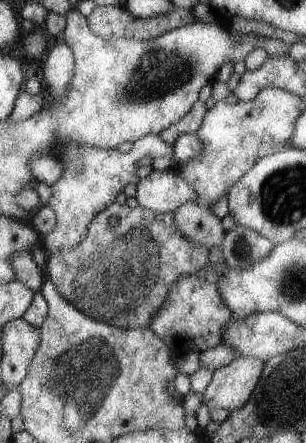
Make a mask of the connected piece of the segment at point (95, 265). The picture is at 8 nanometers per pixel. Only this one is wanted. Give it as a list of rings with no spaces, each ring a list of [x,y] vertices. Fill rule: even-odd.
[[[113,202],[110,206],[101,210],[101,212],[99,212],[99,214],[97,214],[91,222],[89,222],[85,238],[83,238],[83,240],[81,240],[75,248],[71,248],[71,250],[67,250],[67,252],[47,254],[45,276],[47,276],[47,278],[55,284],[55,290],[59,292],[59,296],[61,296],[64,300],[67,300],[67,303],[71,304],[71,306],[75,306],[75,309],[79,310],[79,312],[81,312],[84,316],[123,329],[130,327],[149,328],[151,318],[155,318],[155,316],[159,314],[161,306],[165,306],[165,302],[167,302],[167,294],[171,294],[171,288],[175,288],[175,284],[179,282],[179,278],[187,278],[187,276],[195,274],[197,270],[205,268],[208,263],[209,254],[210,250],[207,246],[203,246],[203,244],[199,244],[199,242],[193,242],[191,238],[187,238],[185,234],[181,234],[181,230],[175,226],[175,214],[173,212],[152,212],[151,210],[143,209],[143,206],[129,208],[127,204],[117,204],[117,202]],[[111,217],[118,218],[118,221],[114,226],[109,223],[109,219]]]

